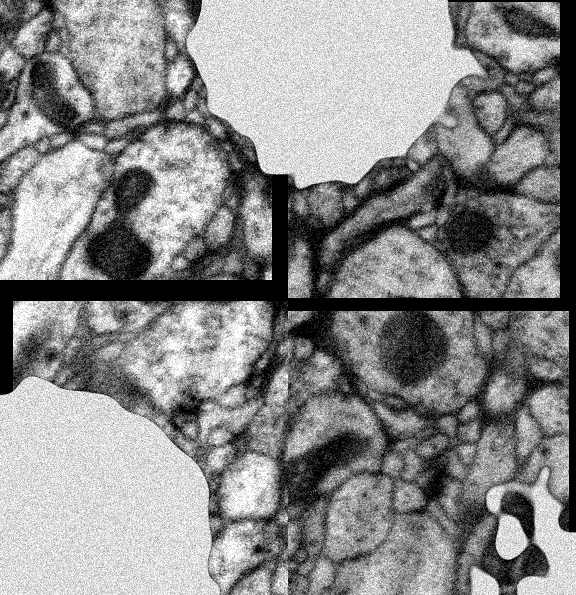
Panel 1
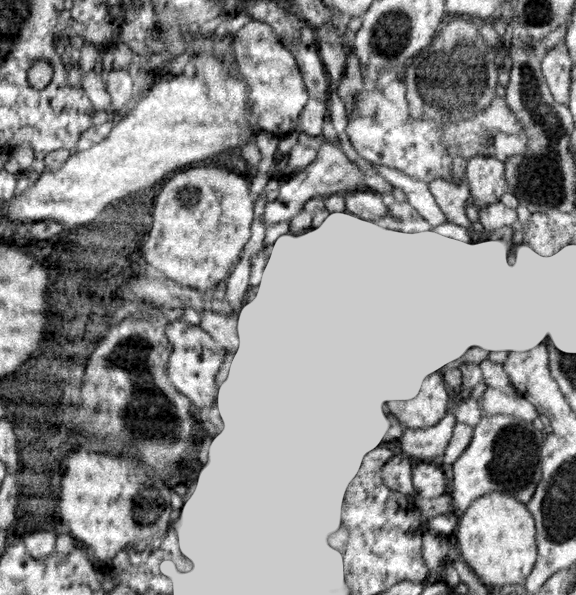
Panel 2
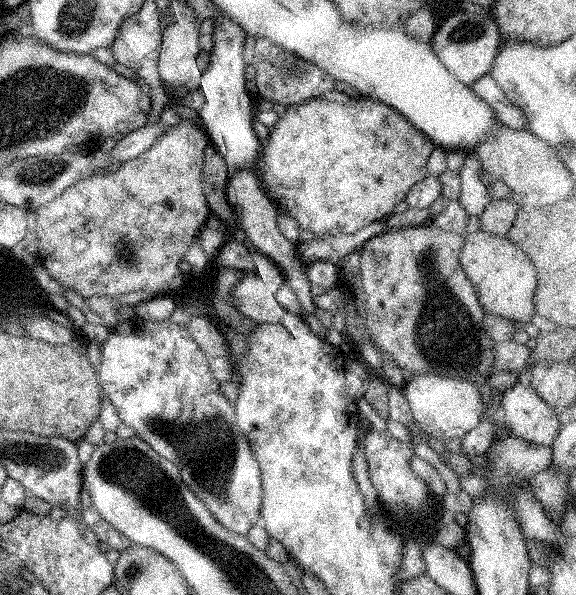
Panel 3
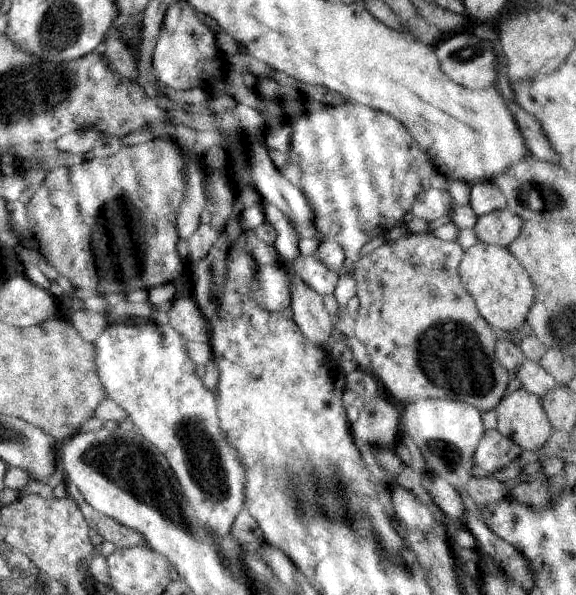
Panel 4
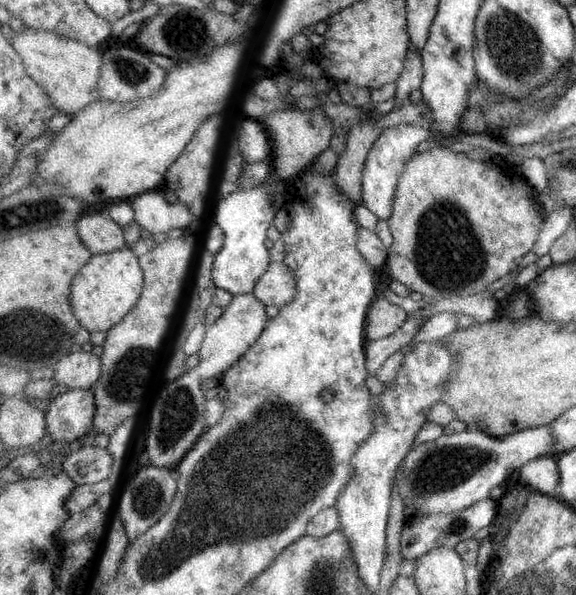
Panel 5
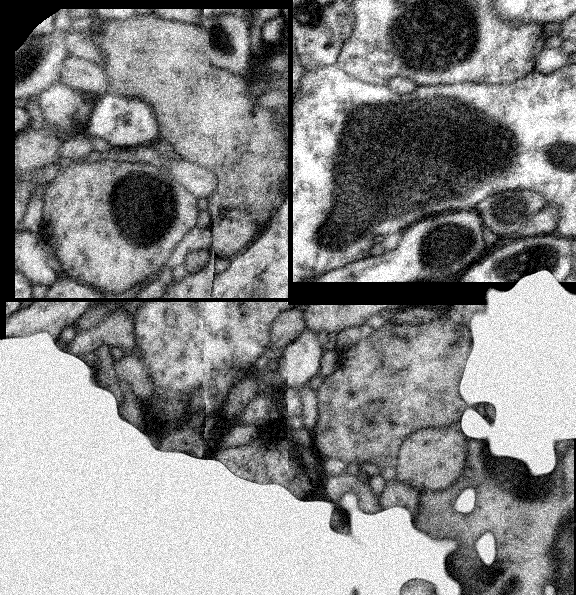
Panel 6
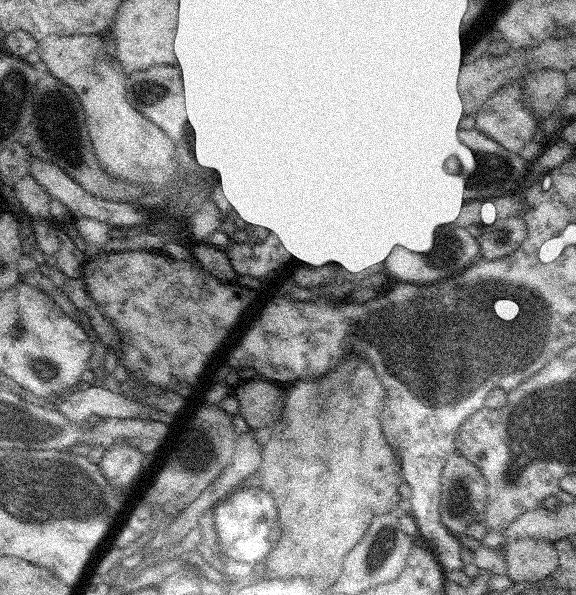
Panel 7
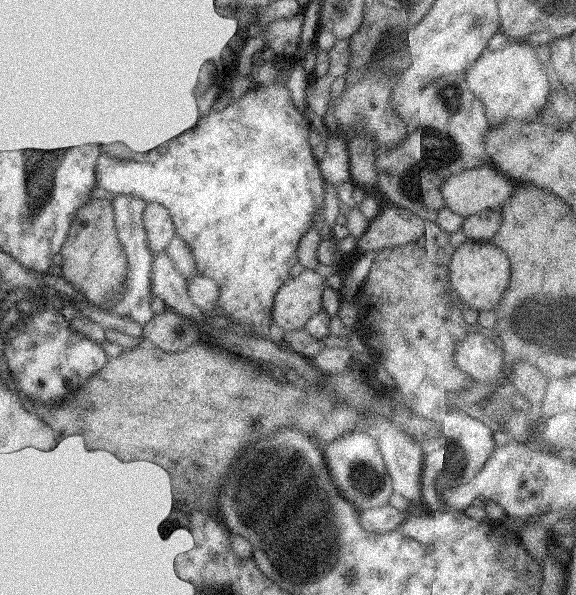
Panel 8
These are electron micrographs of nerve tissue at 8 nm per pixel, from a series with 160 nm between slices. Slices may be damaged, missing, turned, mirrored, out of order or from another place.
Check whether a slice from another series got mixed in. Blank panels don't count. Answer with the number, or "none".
2

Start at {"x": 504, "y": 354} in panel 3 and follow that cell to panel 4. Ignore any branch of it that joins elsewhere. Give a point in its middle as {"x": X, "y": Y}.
{"x": 532, "y": 374}

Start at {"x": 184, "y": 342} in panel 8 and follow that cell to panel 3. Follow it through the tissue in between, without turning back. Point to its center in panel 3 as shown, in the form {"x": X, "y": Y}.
{"x": 212, "y": 342}

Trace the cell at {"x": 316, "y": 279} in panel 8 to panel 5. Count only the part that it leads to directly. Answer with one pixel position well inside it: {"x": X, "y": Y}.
{"x": 277, "y": 288}

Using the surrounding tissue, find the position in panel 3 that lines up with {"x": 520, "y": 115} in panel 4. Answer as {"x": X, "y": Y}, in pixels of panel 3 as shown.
{"x": 516, "y": 103}

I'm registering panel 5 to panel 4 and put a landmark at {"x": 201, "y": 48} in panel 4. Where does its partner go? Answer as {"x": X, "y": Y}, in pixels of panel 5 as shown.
{"x": 352, "y": 40}

